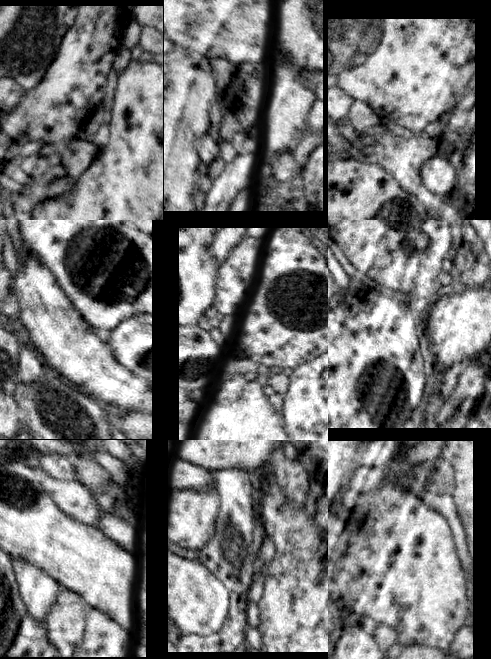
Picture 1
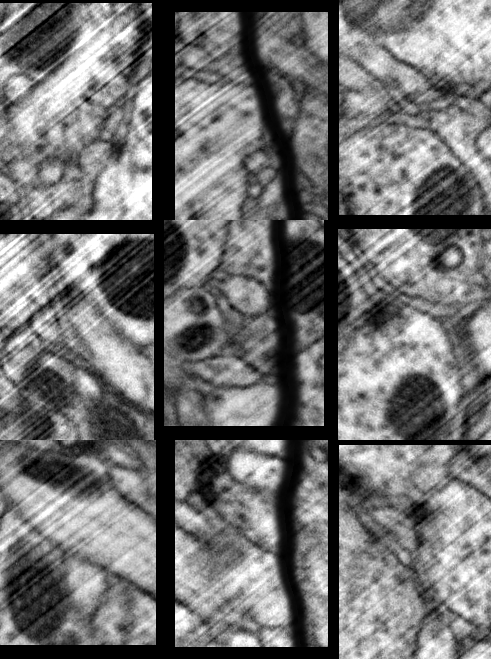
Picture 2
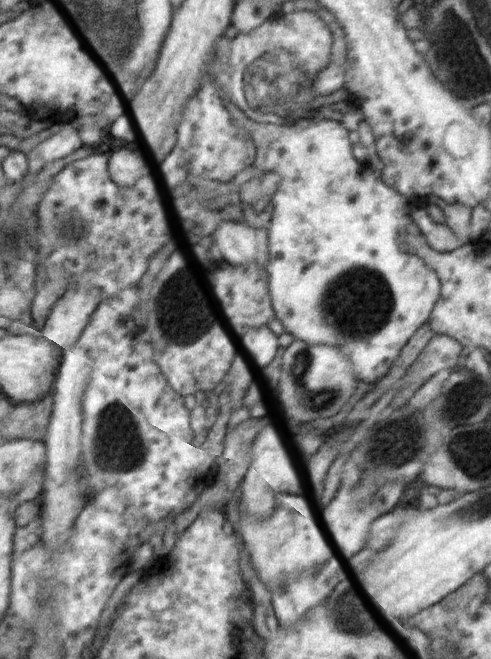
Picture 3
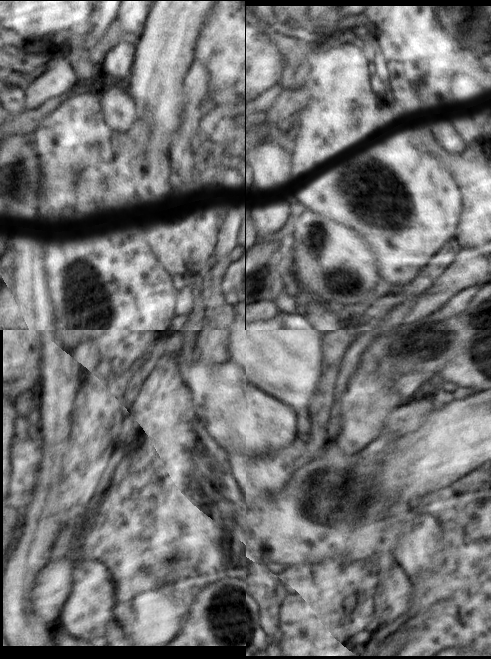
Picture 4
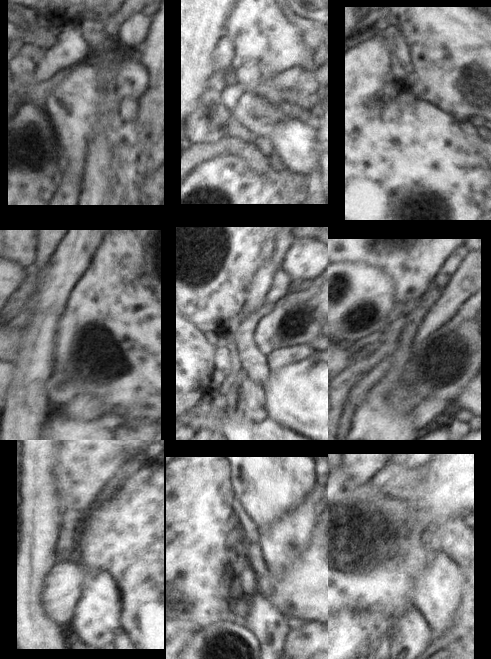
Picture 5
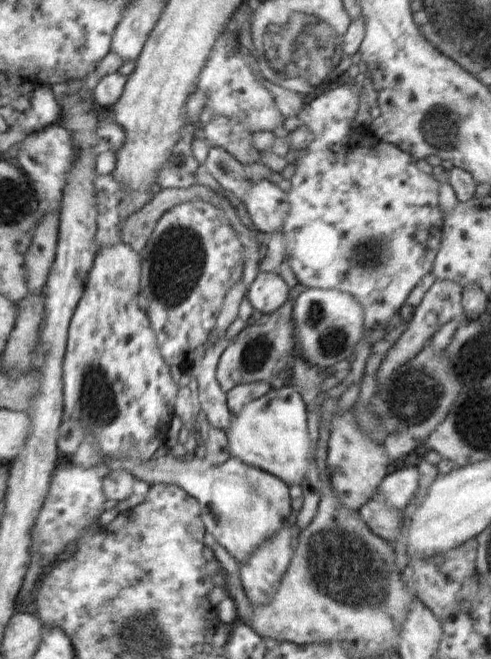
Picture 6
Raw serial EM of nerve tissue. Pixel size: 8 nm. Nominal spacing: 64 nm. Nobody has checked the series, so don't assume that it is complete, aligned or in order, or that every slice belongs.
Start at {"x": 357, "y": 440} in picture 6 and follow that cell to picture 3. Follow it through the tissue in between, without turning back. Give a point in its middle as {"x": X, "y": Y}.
{"x": 348, "y": 521}

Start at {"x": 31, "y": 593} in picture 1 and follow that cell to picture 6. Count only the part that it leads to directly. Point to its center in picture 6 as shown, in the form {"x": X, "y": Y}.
{"x": 420, "y": 639}

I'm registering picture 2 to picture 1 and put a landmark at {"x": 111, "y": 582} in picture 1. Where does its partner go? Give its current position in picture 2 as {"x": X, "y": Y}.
{"x": 182, "y": 568}

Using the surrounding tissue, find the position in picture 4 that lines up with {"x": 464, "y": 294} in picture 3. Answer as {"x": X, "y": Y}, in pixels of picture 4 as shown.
{"x": 486, "y": 206}

